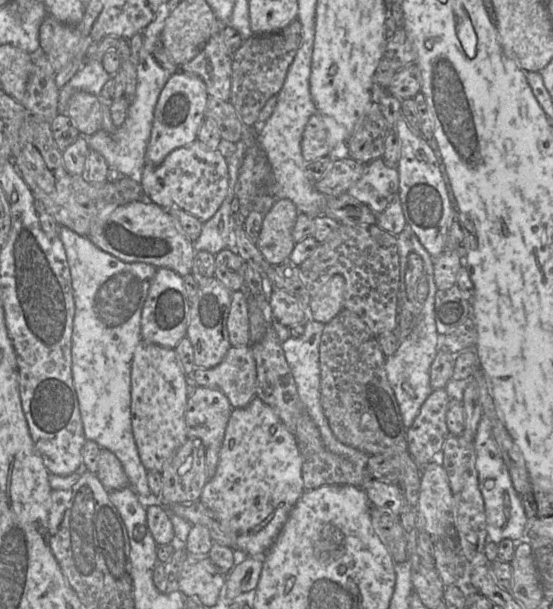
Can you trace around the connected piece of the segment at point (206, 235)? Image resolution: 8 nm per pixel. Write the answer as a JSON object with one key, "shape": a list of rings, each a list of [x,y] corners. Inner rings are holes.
{"shape":[[[229,190],[227,192],[226,198],[224,199],[218,211],[208,221],[203,223],[200,236],[193,242],[196,252],[207,251],[216,255],[225,248],[230,248],[235,250],[233,247],[233,231],[231,231],[231,223],[230,223],[231,202],[233,199],[227,199],[228,195],[229,195]]]}

